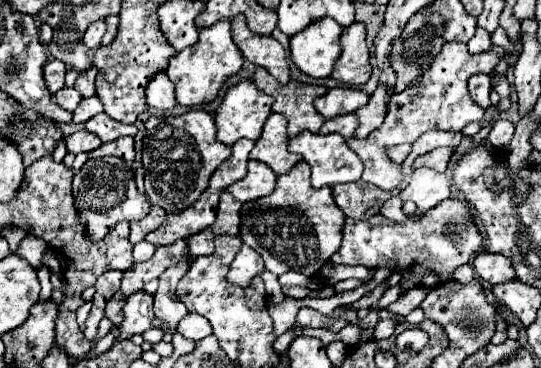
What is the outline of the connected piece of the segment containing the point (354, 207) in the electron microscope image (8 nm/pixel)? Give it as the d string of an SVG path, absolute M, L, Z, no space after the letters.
M406 157L402 163L402 175L404 175L404 181L394 191L382 191L370 183L354 181L354 183L340 183L338 187L332 187L332 195L346 217L350 217L354 221L370 219L372 215L376 215L380 211L380 207L384 205L386 199L390 199L394 193L398 193L408 183L408 179L412 175L410 157Z

